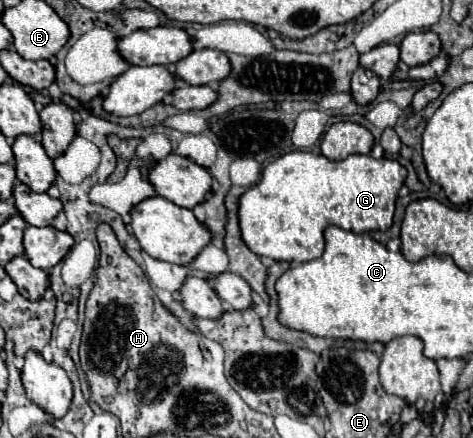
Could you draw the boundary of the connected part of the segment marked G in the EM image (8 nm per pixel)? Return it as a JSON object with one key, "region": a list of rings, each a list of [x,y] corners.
{"region":[[[291,151],[291,153],[285,153],[283,157],[279,157],[277,161],[269,163],[265,169],[263,169],[263,175],[259,179],[259,183],[251,189],[247,189],[241,199],[239,199],[239,225],[241,225],[241,237],[243,241],[247,243],[247,247],[261,255],[261,257],[271,257],[271,259],[277,259],[277,261],[289,261],[289,263],[303,263],[303,261],[311,261],[311,259],[317,259],[319,255],[323,255],[323,247],[325,247],[325,235],[323,231],[329,227],[329,225],[335,225],[335,227],[341,227],[345,231],[353,231],[353,233],[363,233],[363,231],[387,231],[393,223],[393,213],[395,213],[395,201],[397,201],[397,193],[399,189],[403,187],[405,183],[405,177],[407,177],[407,169],[395,161],[395,159],[373,159],[371,155],[349,155],[347,159],[343,161],[329,161],[325,155],[315,155],[311,151]]]}

